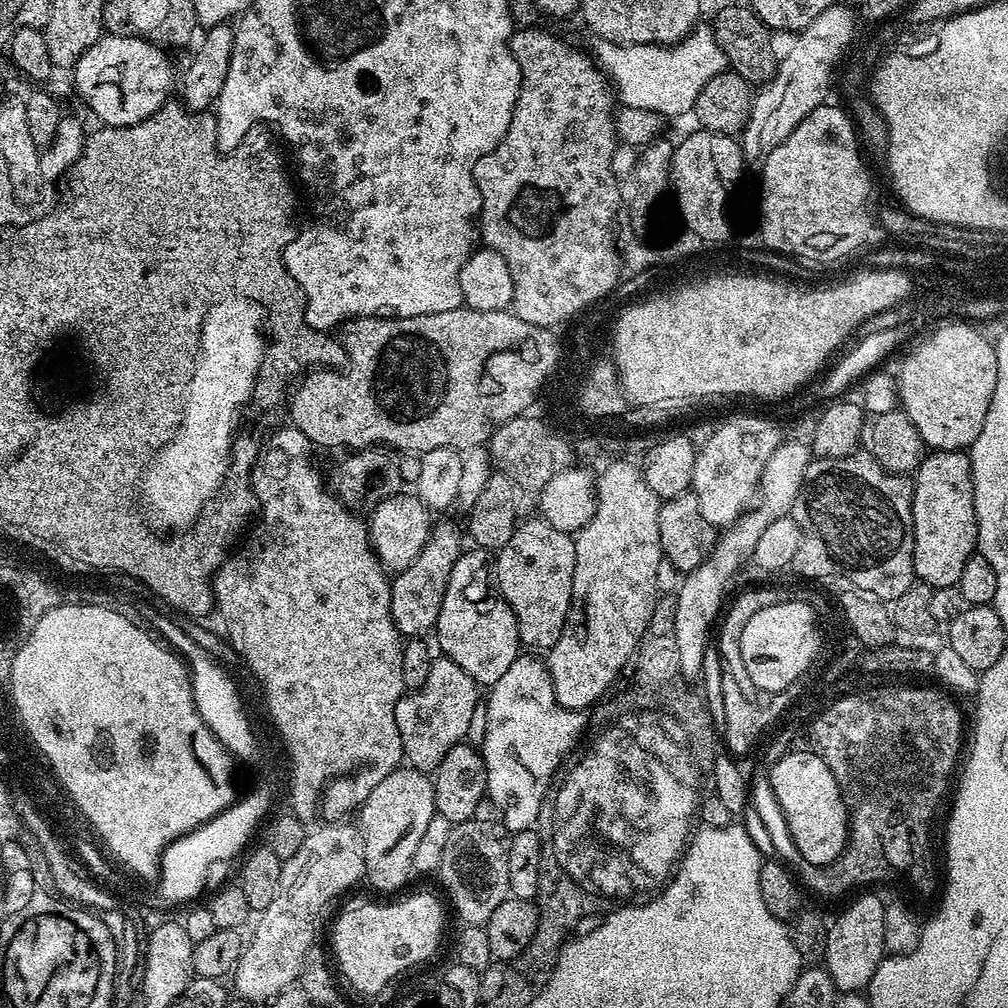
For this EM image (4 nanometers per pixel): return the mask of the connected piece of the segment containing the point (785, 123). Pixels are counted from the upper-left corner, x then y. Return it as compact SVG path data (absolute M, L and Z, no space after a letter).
M838 2L827 7L810 26L795 35L795 41L783 56L776 74L753 95L751 114L740 134L741 148L747 161L763 161L774 147L786 140L806 114L827 101L834 70L853 42L859 22L855 9L843 4Z

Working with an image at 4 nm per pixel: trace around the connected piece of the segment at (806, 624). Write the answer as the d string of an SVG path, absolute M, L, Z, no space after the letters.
M781 599L766 606L746 622L740 639L740 653L744 659L746 671L754 686L761 693L771 688L780 688L780 684L792 680L796 672L801 672L806 657L812 652L812 626L815 607L804 600Z

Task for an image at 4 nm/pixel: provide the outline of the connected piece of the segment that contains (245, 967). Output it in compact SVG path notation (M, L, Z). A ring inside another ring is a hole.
M328 822L324 828L316 828L305 835L298 854L280 865L280 881L274 902L259 913L260 921L252 932L250 939L244 945L244 953L240 955L234 969L236 976L236 992L244 1000L271 1001L273 996L291 988L299 981L300 973L313 951L312 943L320 932L320 923L328 912L328 907L339 898L343 892L348 892L359 880L365 879L364 874L364 837L355 823Z

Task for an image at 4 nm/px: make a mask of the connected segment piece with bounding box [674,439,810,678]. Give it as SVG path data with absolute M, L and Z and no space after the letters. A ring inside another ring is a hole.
M785 439L780 447L774 450L774 454L770 455L765 469L762 470L758 489L758 506L745 512L733 524L725 527L715 537L711 554L679 581L679 587L674 592L676 598L674 638L678 642L678 666L682 677L696 678L701 675L703 655L710 645L708 635L711 632L713 635L714 625L726 604L724 591L728 588L728 580L734 579L736 571L744 563L747 565L751 561L754 546L758 546L758 537L762 534L762 530L766 530L770 522L789 515L795 509L796 496L804 485L804 472L809 463L809 445L805 441L803 444L800 440Z

